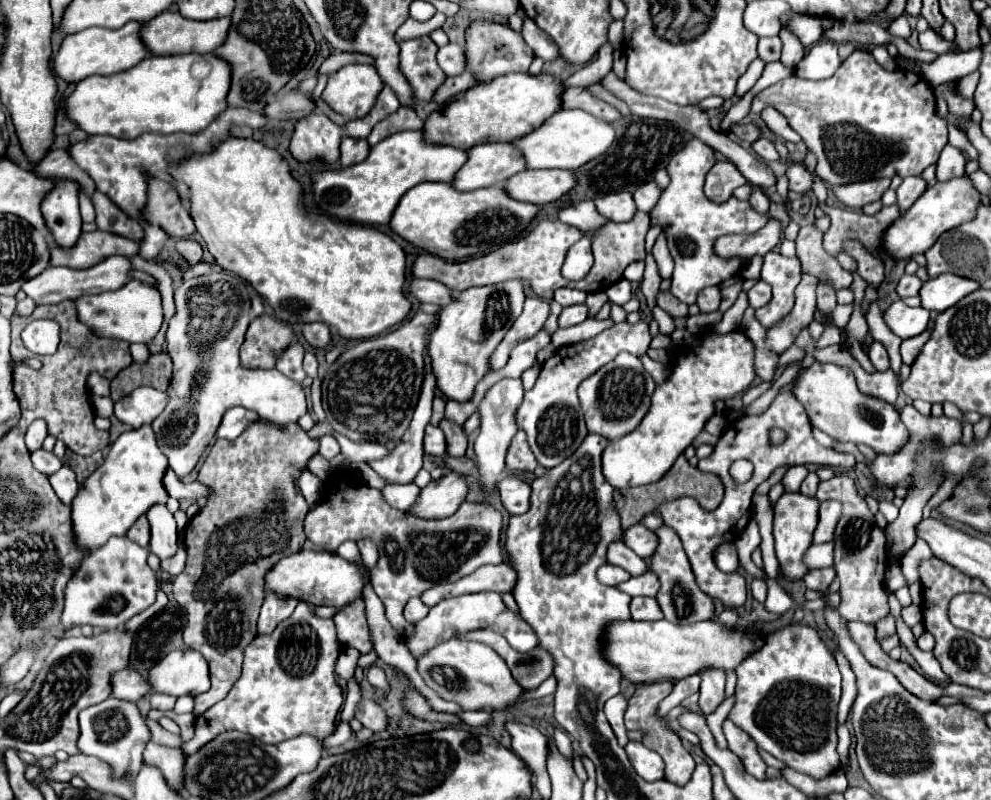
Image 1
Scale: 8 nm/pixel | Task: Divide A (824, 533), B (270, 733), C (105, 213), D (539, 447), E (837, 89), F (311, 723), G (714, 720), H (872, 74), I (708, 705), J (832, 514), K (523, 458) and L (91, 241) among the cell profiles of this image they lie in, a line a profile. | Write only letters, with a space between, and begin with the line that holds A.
A J
B F
C
D
E H
G
I
K
L

